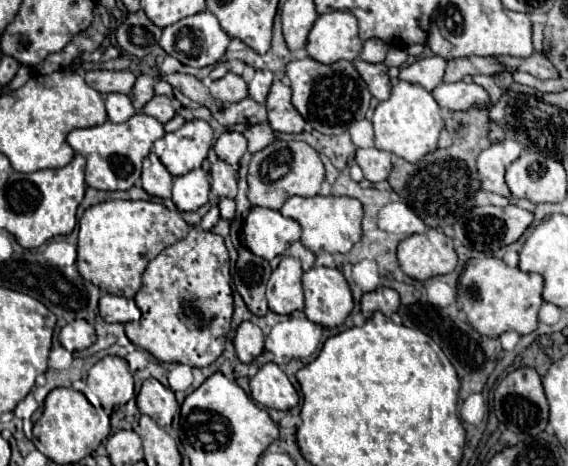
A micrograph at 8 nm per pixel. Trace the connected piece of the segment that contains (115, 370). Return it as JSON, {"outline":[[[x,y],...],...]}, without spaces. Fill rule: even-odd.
{"outline":[[[106,356],[88,370],[88,388],[100,398],[102,408],[112,414],[116,406],[134,398],[134,382],[128,362],[118,356]]]}

